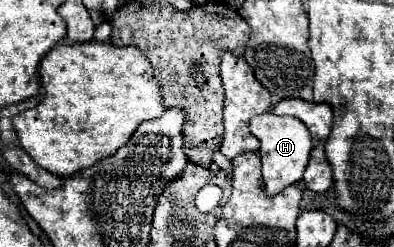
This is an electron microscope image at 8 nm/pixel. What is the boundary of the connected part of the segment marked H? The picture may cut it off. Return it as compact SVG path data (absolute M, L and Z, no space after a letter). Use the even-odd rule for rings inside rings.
M264 112L250 122L250 134L260 140L260 160L262 160L262 180L268 196L276 196L286 186L302 180L304 168L310 158L312 138L308 128L292 116L276 116L272 112Z

